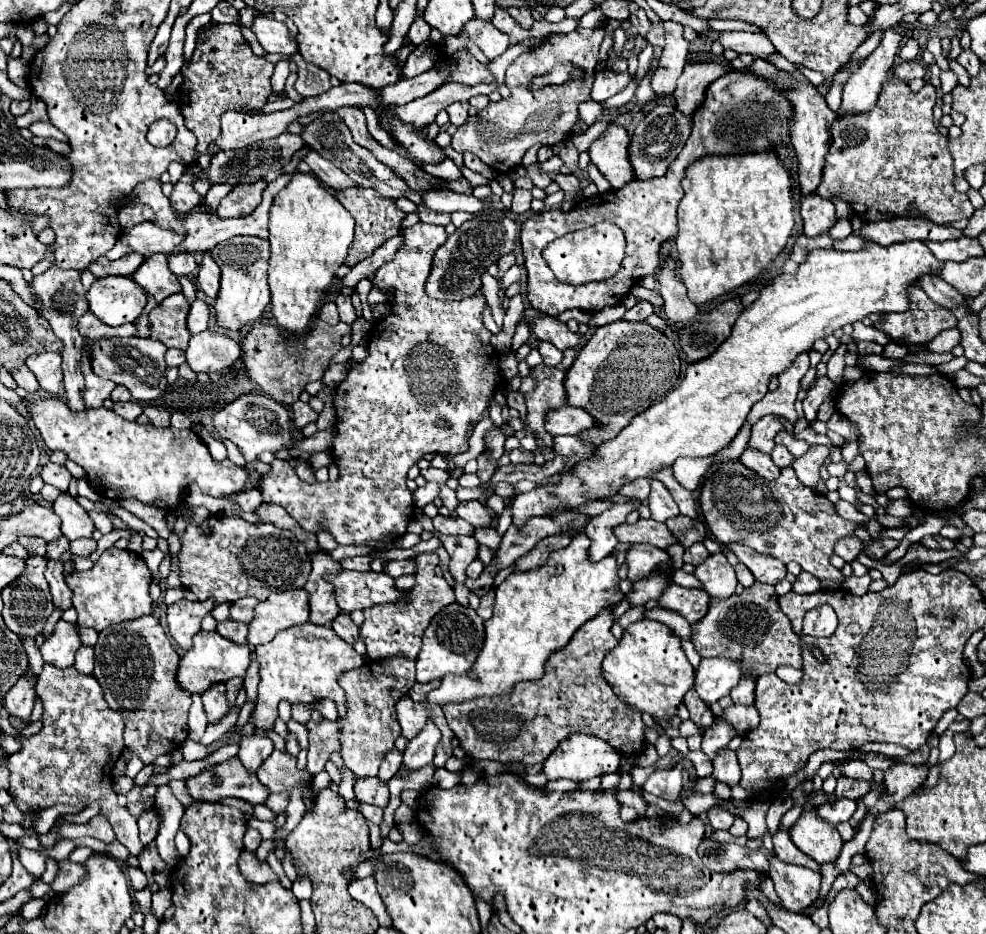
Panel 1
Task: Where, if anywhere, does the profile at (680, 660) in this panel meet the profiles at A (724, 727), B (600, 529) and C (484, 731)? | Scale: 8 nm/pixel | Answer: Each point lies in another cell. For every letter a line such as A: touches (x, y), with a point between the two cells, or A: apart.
A: apart
B: apart
C: touches (611, 686)

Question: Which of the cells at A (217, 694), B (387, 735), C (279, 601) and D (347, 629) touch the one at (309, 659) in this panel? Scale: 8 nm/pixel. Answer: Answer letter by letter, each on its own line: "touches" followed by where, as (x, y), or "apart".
A: apart
B: touches (344, 672)
C: touches (281, 630)
D: touches (339, 636)

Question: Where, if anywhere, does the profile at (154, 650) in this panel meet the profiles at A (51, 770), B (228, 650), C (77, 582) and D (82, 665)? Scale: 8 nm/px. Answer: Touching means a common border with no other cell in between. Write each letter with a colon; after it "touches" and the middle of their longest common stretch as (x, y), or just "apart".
A: touches (111, 708)
B: touches (176, 680)
C: touches (126, 620)
D: touches (94, 661)

